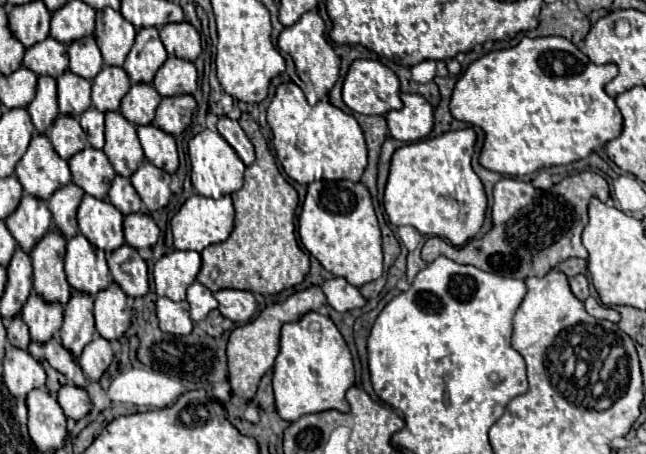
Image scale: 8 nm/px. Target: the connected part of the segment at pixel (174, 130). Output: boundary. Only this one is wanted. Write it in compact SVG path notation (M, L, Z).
M188 94L186 96L174 96L174 98L162 98L162 102L156 110L154 124L160 130L176 136L190 126L194 108L196 108L196 100Z

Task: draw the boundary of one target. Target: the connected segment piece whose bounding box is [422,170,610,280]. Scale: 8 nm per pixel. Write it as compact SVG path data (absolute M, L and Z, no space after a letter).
M588 170L568 176L550 190L538 192L536 198L518 210L506 224L494 226L486 236L470 240L464 248L456 248L442 238L428 238L422 248L422 260L432 262L438 256L446 256L458 264L470 264L484 272L494 272L508 278L540 278L562 260L588 258L588 252L580 242L580 234L588 222L588 202L592 196L596 196L596 190L598 196L610 198L610 186L600 174Z

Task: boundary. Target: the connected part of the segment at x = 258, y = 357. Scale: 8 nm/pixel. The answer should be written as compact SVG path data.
M312 286L308 290L294 292L284 302L278 302L278 304L272 304L272 306L264 308L258 314L258 318L254 318L252 322L232 330L230 340L228 340L228 380L230 380L232 392L238 398L252 400L262 376L274 366L274 360L276 360L278 350L280 350L280 330L282 330L282 326L288 324L288 322L300 320L308 312L318 312L320 306L324 306L324 304L326 304L324 292L318 286Z

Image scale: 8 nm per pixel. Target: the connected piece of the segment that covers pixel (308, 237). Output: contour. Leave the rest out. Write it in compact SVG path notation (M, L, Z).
M312 182L298 216L298 234L304 248L334 276L342 276L354 286L368 284L382 276L384 262L380 226L370 192L362 182Z

